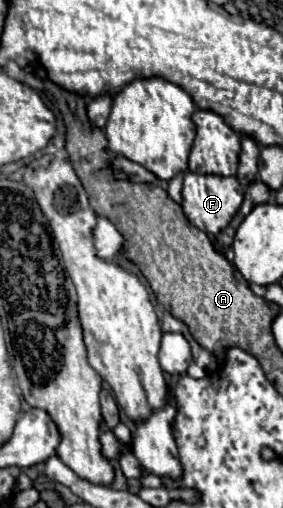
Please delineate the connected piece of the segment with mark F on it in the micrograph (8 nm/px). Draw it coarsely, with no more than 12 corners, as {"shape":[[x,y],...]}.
{"shape":[[184,174],[182,208],[218,234],[238,212],[236,176]]}

